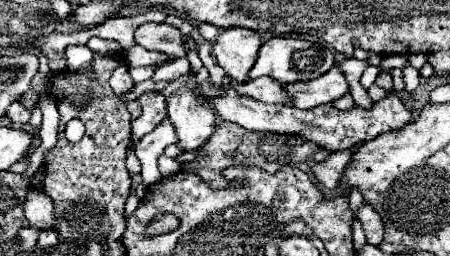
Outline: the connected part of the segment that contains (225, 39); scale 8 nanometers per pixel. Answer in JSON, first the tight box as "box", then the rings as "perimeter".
{"box":[212,28,262,82],"perimeter":[[[226,28],[214,42],[212,54],[232,80],[246,82],[248,72],[256,62],[262,38],[248,28]]]}

